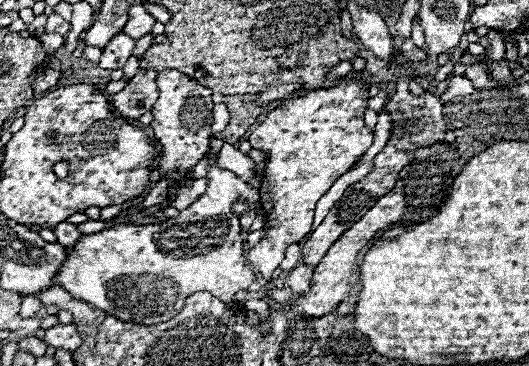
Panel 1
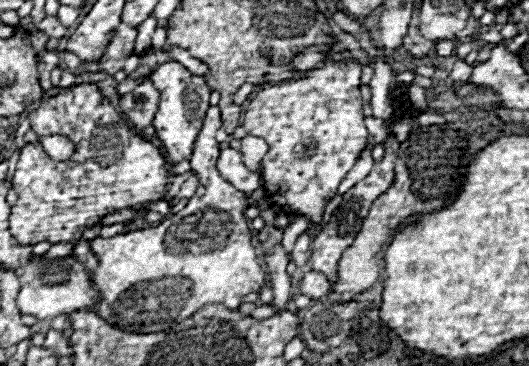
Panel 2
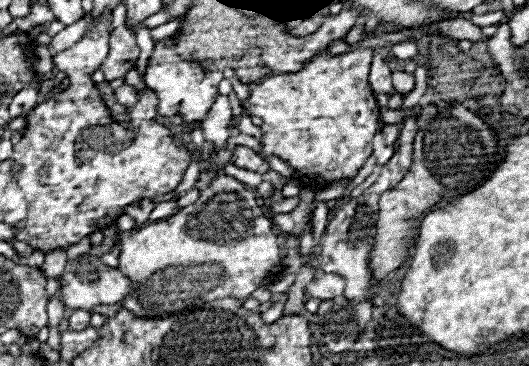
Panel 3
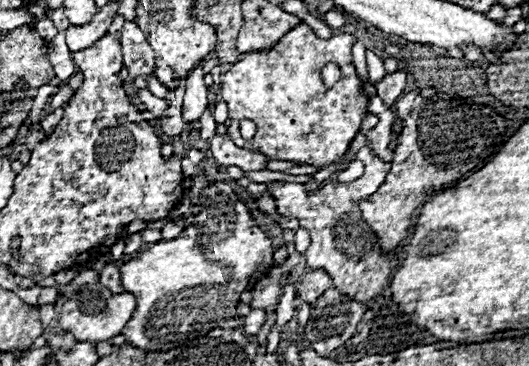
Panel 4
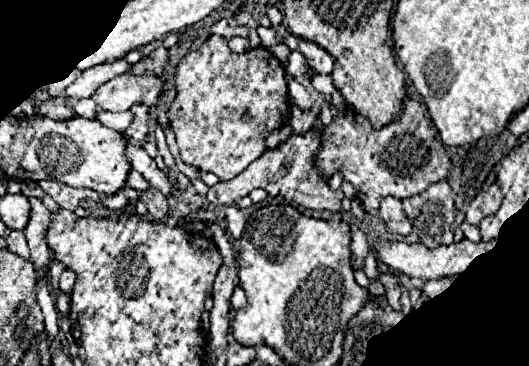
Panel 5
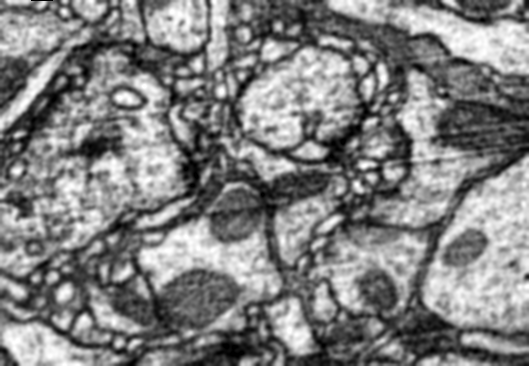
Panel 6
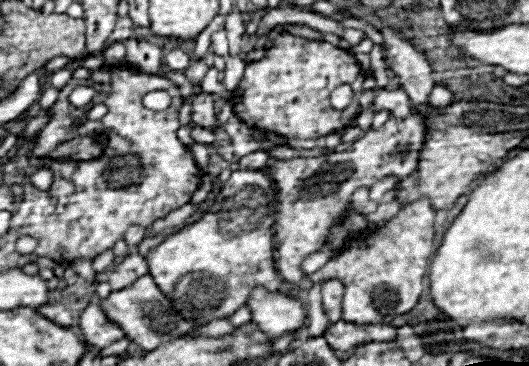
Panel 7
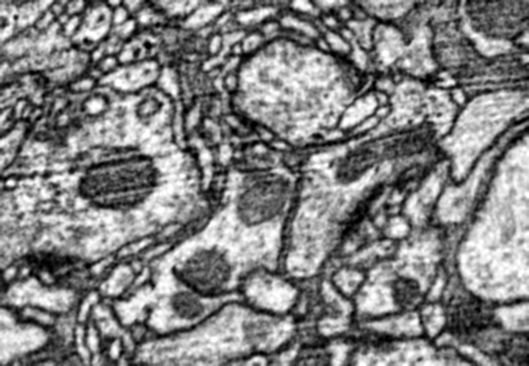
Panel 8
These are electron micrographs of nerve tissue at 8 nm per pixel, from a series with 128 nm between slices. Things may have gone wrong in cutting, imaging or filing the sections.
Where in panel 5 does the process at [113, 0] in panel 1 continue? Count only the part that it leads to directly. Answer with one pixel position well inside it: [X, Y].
[156, 340]

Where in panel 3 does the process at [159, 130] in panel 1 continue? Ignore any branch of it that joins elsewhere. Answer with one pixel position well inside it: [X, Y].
[177, 82]

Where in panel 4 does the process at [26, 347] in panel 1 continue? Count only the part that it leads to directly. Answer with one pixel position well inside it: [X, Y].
[79, 361]

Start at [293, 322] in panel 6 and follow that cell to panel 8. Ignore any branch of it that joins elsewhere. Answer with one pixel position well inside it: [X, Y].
[265, 290]

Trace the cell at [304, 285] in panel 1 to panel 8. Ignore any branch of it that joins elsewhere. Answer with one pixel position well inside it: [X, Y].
[347, 280]

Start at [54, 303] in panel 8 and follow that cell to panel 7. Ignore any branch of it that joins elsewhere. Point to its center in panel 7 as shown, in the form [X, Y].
[9, 290]

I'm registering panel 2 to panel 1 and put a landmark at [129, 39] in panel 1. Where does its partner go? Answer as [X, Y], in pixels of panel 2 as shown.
[118, 40]

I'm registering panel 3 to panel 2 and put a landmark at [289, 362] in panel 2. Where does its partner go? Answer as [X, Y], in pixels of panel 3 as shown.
[296, 357]

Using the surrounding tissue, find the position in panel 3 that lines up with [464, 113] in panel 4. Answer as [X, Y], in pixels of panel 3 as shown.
[475, 125]

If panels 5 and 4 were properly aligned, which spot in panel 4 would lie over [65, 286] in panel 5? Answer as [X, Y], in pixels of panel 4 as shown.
[67, 101]

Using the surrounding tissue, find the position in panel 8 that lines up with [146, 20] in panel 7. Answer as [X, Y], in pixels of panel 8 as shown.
[139, 26]

